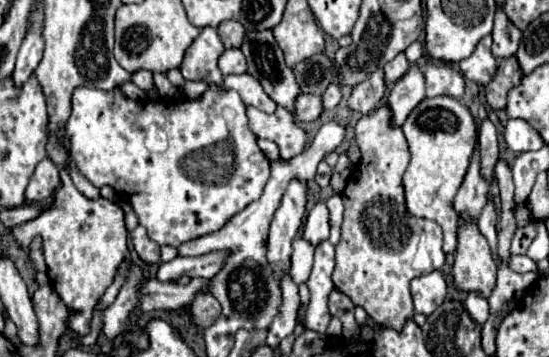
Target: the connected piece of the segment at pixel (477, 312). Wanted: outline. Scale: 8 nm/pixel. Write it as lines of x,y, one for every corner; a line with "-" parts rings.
469,293
467,299
465,299
465,309
469,311
471,319
477,323
477,325
483,325
489,317
489,303
487,299
479,297
477,293

